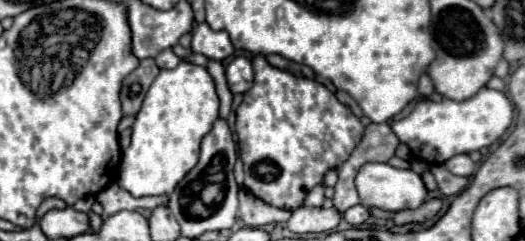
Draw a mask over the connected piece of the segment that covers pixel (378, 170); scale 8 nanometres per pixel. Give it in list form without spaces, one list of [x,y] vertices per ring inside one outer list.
[[[365,163],[355,177],[355,187],[357,187],[361,203],[365,207],[379,207],[385,211],[417,209],[427,201],[427,187],[425,187],[421,175],[417,175],[411,169],[391,167],[389,163]]]

